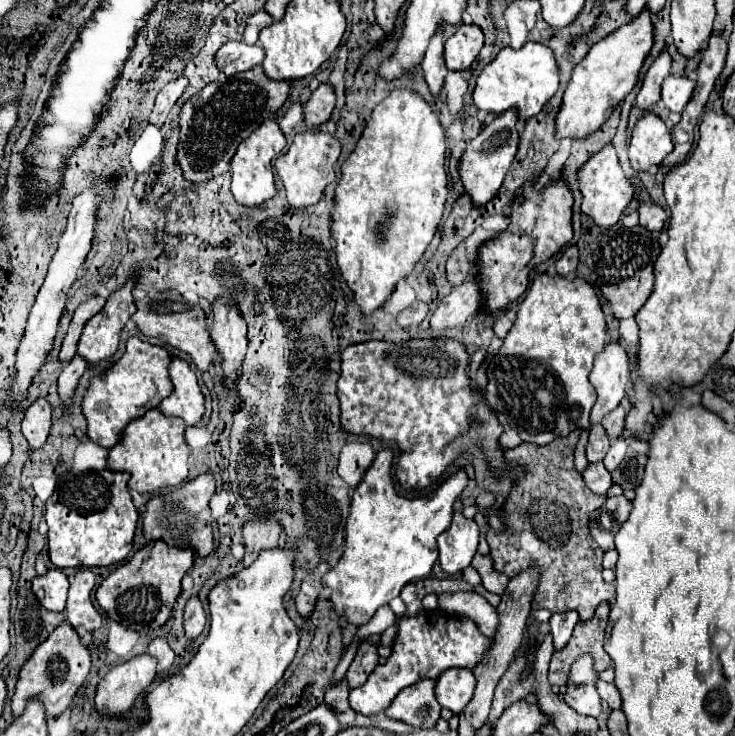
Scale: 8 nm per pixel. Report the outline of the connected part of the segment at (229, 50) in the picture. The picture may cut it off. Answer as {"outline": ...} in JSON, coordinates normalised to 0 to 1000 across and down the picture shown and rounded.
{"outline":[[[329,56],[305,58],[294,72],[294,91],[310,105],[337,96],[354,88],[359,80],[359,69],[354,61],[335,61]]]}

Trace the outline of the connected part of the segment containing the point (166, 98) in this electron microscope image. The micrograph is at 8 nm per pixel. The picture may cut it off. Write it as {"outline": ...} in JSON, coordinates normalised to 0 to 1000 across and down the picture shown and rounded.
{"outline":[[[245,105],[245,107],[239,107],[239,110],[229,113],[229,115],[215,126],[210,151],[207,151],[207,156],[204,156],[204,167],[207,167],[207,170],[212,170],[215,175],[223,170],[231,148],[234,148],[237,140],[245,135],[245,129],[250,126],[253,115],[256,115],[256,107],[253,107],[253,105]]]}

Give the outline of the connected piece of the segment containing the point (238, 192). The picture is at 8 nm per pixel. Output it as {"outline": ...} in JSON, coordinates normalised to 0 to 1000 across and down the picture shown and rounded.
{"outline":[[[362,162],[337,189],[332,189],[324,197],[321,211],[316,213],[316,221],[313,221],[313,235],[316,235],[313,260],[327,279],[346,281],[376,265],[373,238],[370,238],[370,216],[378,213],[386,200],[389,200],[386,181],[373,162]]]}

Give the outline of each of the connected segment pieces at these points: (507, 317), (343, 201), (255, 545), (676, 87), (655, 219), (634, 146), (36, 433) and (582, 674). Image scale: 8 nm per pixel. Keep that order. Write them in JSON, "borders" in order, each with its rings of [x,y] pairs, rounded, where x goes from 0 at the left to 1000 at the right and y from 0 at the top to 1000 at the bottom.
{"borders":[[[[686,423],[683,428],[675,431],[672,436],[672,452],[678,461],[686,461],[688,452],[694,450],[694,444],[699,442],[699,433],[702,433],[702,423]]],[[[536,121],[506,154],[506,162],[501,164],[482,208],[468,219],[465,224],[465,243],[463,243],[463,251],[457,254],[457,268],[454,268],[454,284],[449,287],[452,292],[452,322],[457,325],[457,352],[460,352],[460,363],[473,385],[473,390],[479,393],[482,398],[482,409],[487,412],[493,428],[506,428],[509,423],[514,423],[525,409],[528,404],[536,398],[541,382],[552,379],[561,368],[563,368],[563,360],[574,352],[580,336],[585,333],[588,322],[593,319],[593,311],[596,311],[596,303],[601,298],[601,289],[604,289],[604,276],[607,276],[607,268],[610,268],[610,238],[607,238],[607,178],[593,156],[593,151],[588,148],[588,143],[569,126],[569,124],[561,124],[561,121]]],[[[359,705],[359,708],[337,708],[332,713],[332,768],[340,768],[348,762],[351,751],[356,746],[373,746],[381,738],[381,711],[373,705]]],[[[909,105],[901,113],[901,140],[917,154],[928,154],[944,124],[944,110],[936,105]]],[[[871,279],[868,284],[871,289],[871,306],[879,308],[882,314],[901,314],[903,300],[906,300],[906,289],[901,281],[895,279]]],[[[879,154],[863,173],[857,189],[857,224],[865,235],[898,224],[914,208],[912,178],[898,159]]],[[[57,539],[49,542],[35,556],[35,564],[33,564],[33,572],[30,572],[30,588],[38,596],[44,610],[57,610],[63,605],[63,596],[65,596],[68,580],[71,580],[68,564],[71,564],[71,553]]],[[[789,890],[778,901],[770,939],[767,939],[767,952],[789,971],[814,977],[819,971],[819,950],[811,939],[814,925],[816,917],[814,912],[808,912],[805,890]]]]}

